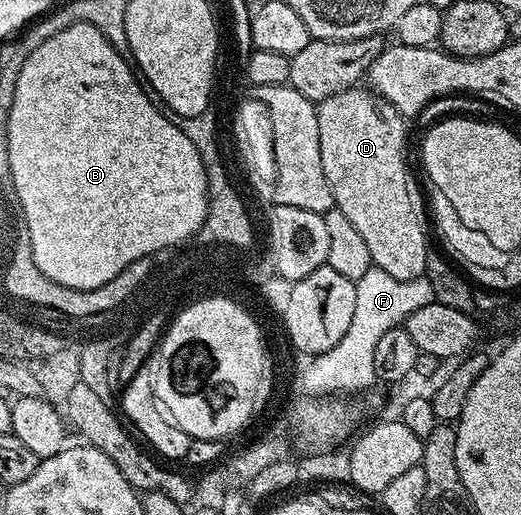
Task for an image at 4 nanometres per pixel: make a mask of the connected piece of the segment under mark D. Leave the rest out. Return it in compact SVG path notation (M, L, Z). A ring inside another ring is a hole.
M351 88L342 92L336 92L332 96L325 98L322 102L317 103L316 109L318 112L318 127L320 128L320 164L324 164L324 176L328 180L328 188L334 197L335 207L340 212L344 212L344 216L348 216L349 222L351 222L351 224L354 225L360 232L360 237L363 238L368 244L368 252L372 252L372 260L374 261L375 266L379 266L381 270L388 272L388 276L396 276L396 280L416 280L417 278L423 277L423 275L426 273L426 258L431 254L432 246L429 246L429 244L426 243L426 222L428 226L427 215L425 213L422 215L422 206L420 203L413 202L413 200L410 199L410 178L408 175L406 175L406 126L408 126L407 119L402 117L401 112L399 112L395 106L388 104L384 101L384 99L378 97L377 94L366 88Z

